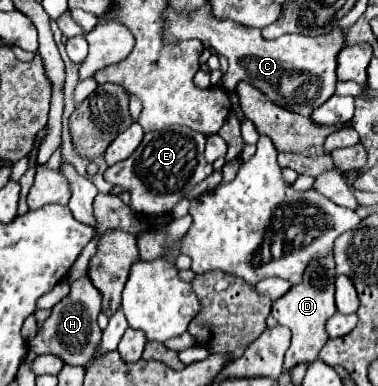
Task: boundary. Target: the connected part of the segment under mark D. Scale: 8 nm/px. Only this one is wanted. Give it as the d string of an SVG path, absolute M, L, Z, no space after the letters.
M329 252L323 258L311 260L311 264L303 272L303 280L293 286L285 296L273 302L271 316L281 324L287 326L293 332L291 346L285 354L285 366L293 368L299 362L313 362L323 348L323 344L329 340L325 332L325 322L337 312L335 308L335 260L333 252Z

